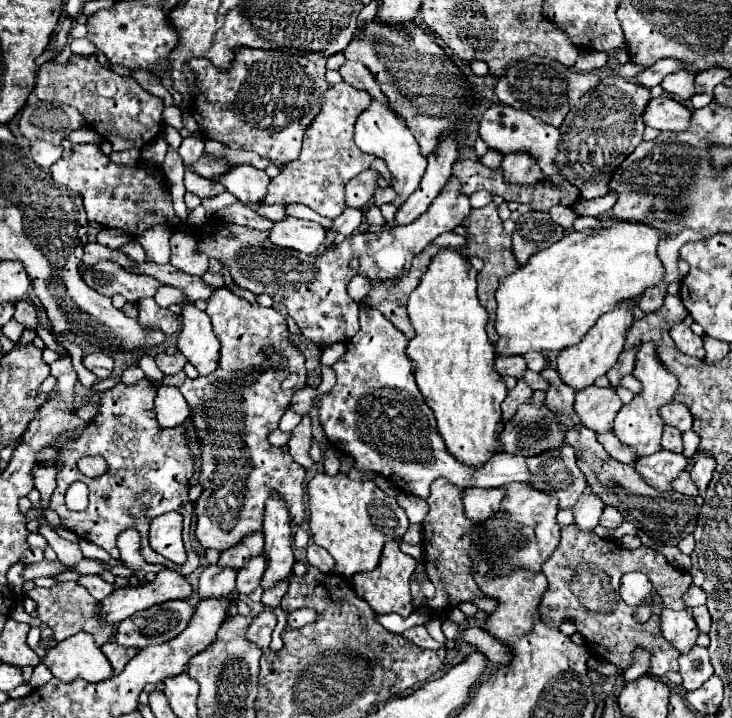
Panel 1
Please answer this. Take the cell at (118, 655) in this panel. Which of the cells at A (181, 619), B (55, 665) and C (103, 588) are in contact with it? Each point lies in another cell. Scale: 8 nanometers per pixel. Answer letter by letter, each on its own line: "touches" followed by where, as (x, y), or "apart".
A: touches (124, 645)
B: touches (107, 659)
C: apart

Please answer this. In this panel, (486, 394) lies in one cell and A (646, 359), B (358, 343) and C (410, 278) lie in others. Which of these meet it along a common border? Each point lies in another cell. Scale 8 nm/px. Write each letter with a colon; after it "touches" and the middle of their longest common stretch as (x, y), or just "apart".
A: apart
B: touches (436, 417)
C: touches (412, 291)

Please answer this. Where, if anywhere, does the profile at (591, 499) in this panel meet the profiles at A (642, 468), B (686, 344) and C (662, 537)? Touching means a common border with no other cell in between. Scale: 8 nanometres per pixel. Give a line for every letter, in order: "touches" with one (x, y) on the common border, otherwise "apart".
A: apart
B: apart
C: touches (597, 496)

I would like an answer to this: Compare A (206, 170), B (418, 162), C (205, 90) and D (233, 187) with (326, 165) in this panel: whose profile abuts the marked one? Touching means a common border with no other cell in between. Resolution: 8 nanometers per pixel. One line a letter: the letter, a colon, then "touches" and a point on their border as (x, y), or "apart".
A: apart
B: touches (353, 134)
C: touches (306, 129)
D: touches (266, 190)

